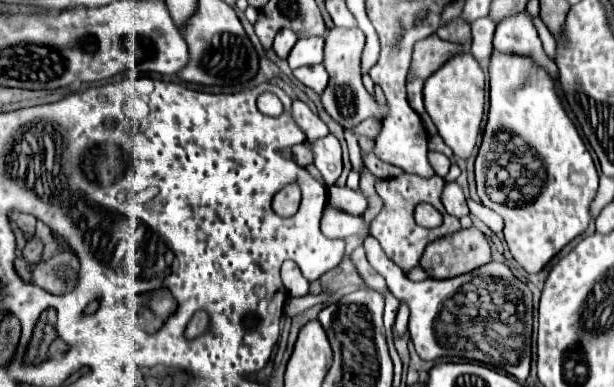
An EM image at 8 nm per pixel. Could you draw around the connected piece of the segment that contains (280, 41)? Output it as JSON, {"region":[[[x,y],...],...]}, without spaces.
{"region":[[[282,30],[282,32],[278,32],[278,36],[274,38],[274,52],[278,54],[278,58],[288,58],[288,54],[290,54],[290,50],[292,50],[292,46],[296,44],[296,36],[294,36],[294,32],[290,32],[290,30]]]}

